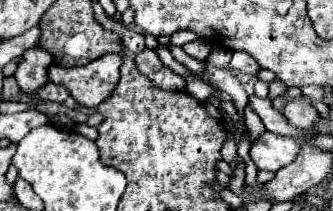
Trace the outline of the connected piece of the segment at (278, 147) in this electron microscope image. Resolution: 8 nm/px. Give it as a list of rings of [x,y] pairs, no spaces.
[[[265,131],[253,145],[251,145],[251,159],[257,165],[257,169],[265,171],[279,171],[295,161],[295,155],[299,151],[299,145],[289,139],[275,135],[271,131]]]

